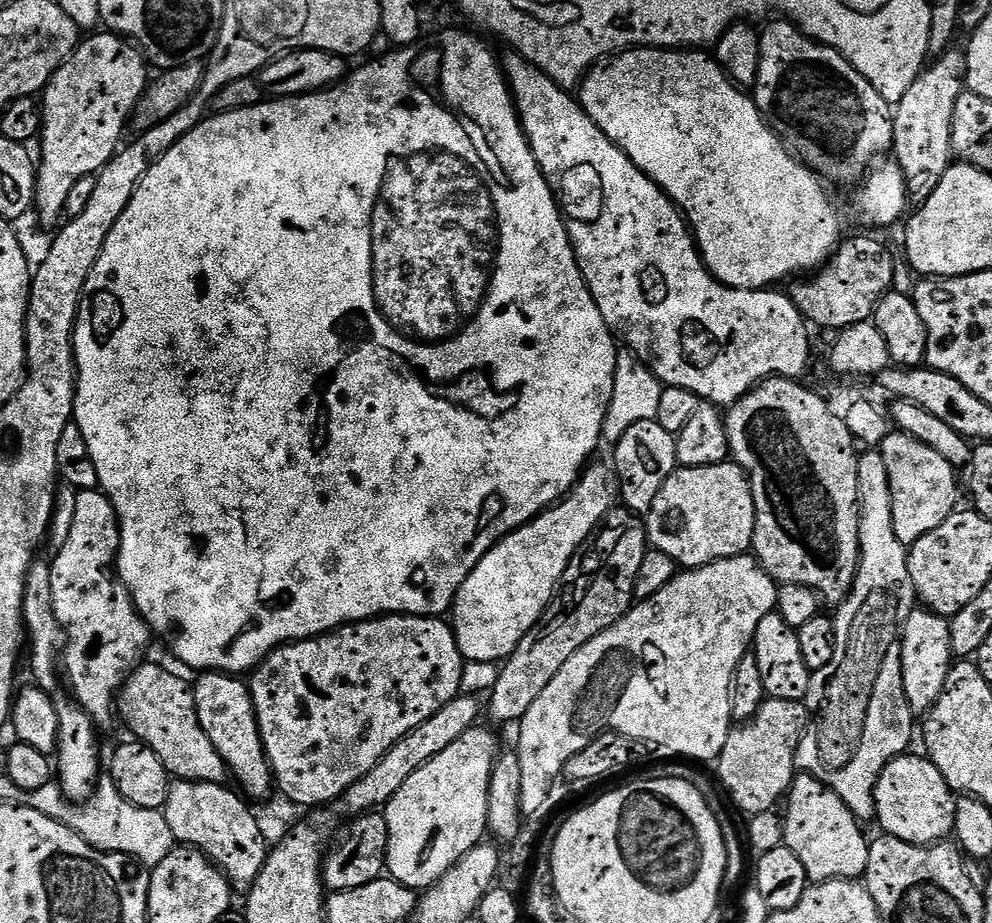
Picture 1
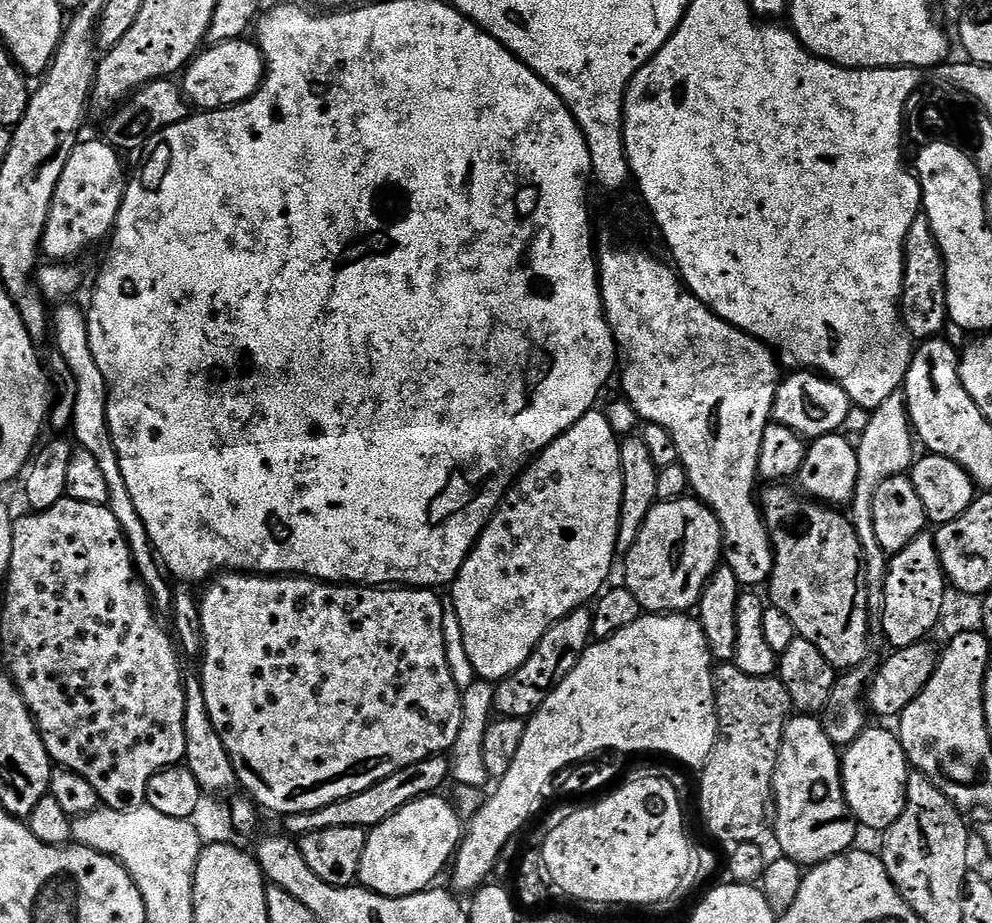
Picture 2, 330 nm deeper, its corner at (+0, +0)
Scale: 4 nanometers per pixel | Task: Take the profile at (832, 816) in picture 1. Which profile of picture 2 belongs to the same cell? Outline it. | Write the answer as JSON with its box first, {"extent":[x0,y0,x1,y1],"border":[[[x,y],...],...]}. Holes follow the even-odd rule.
{"extent":[772,714,858,866],"border":[[[793,714],[788,717],[778,750],[776,773],[772,779],[774,793],[774,824],[776,844],[783,855],[801,866],[815,866],[835,856],[842,856],[853,847],[858,825],[844,797],[844,783],[840,777],[842,763],[837,745],[826,734],[823,723],[812,714]]]}

